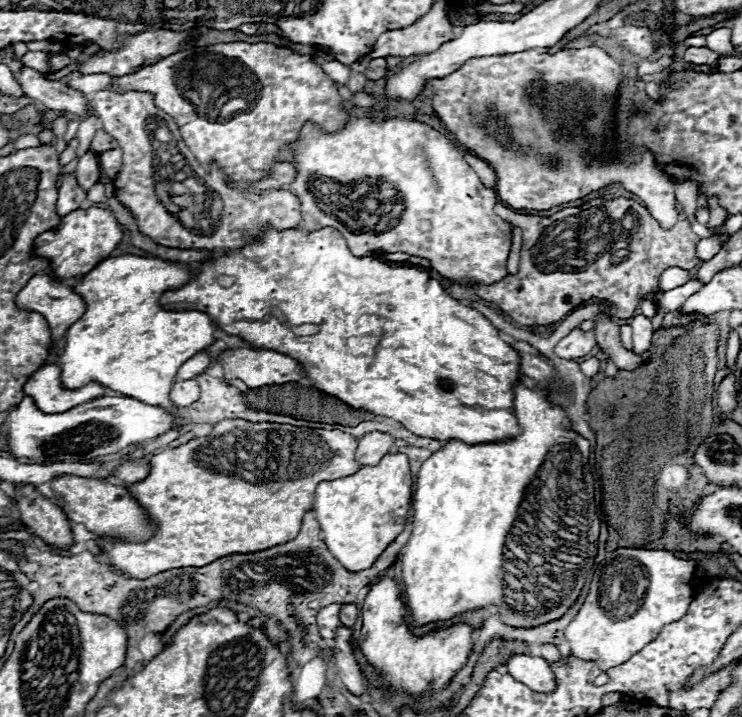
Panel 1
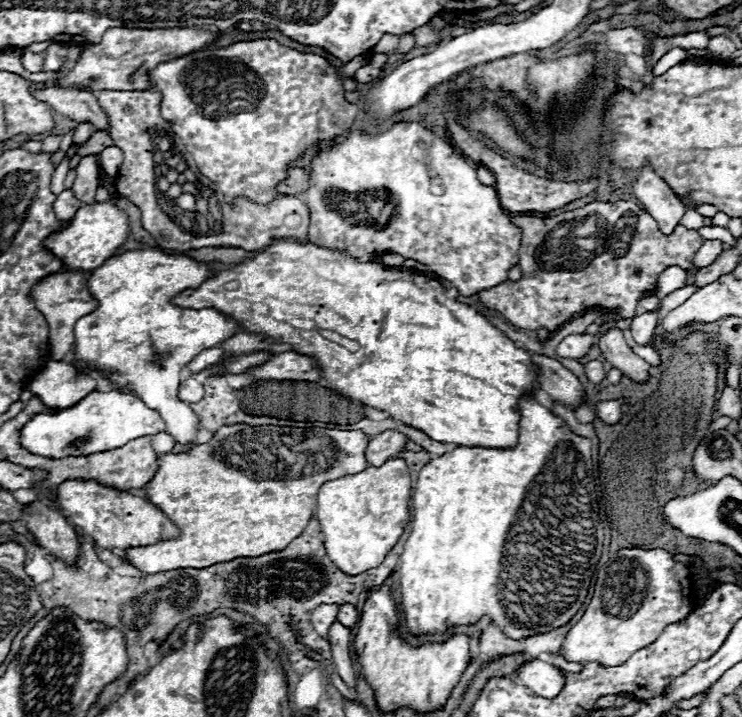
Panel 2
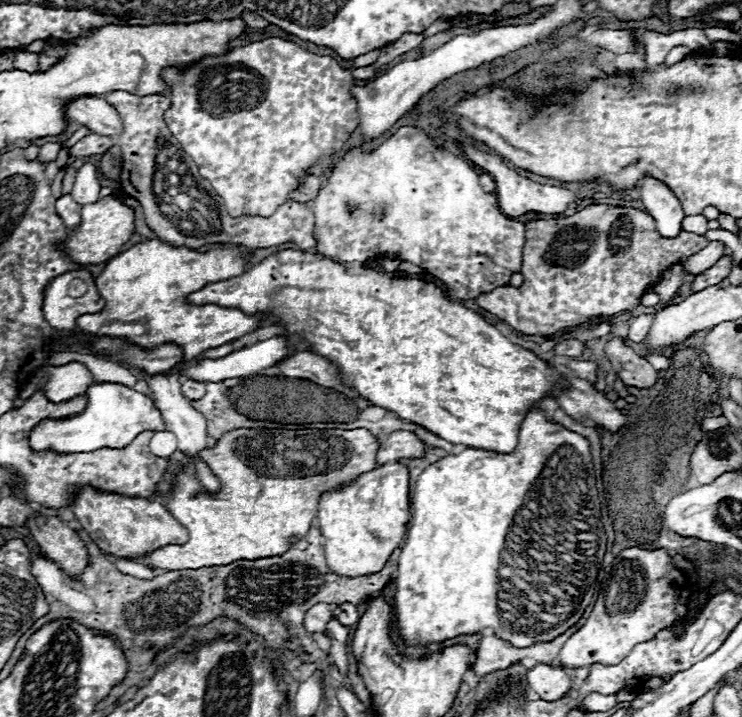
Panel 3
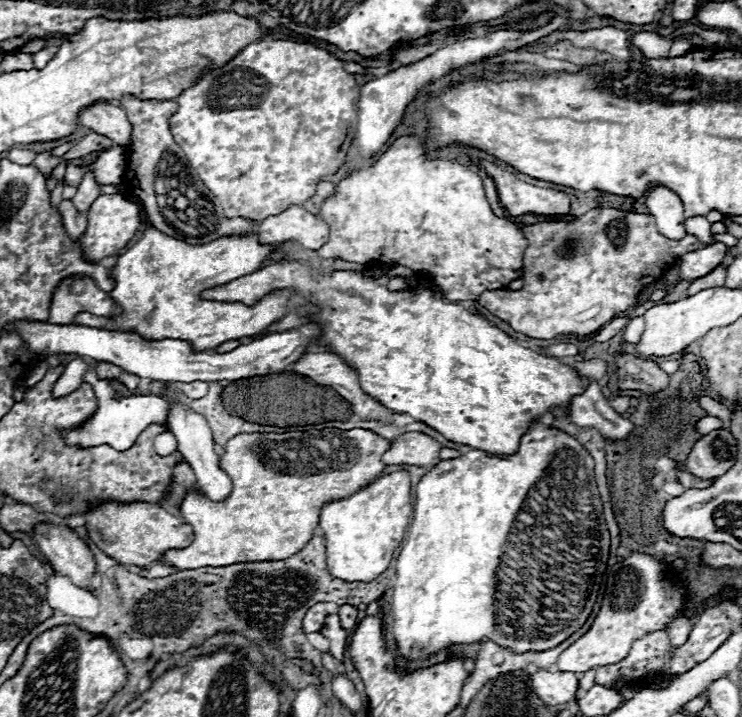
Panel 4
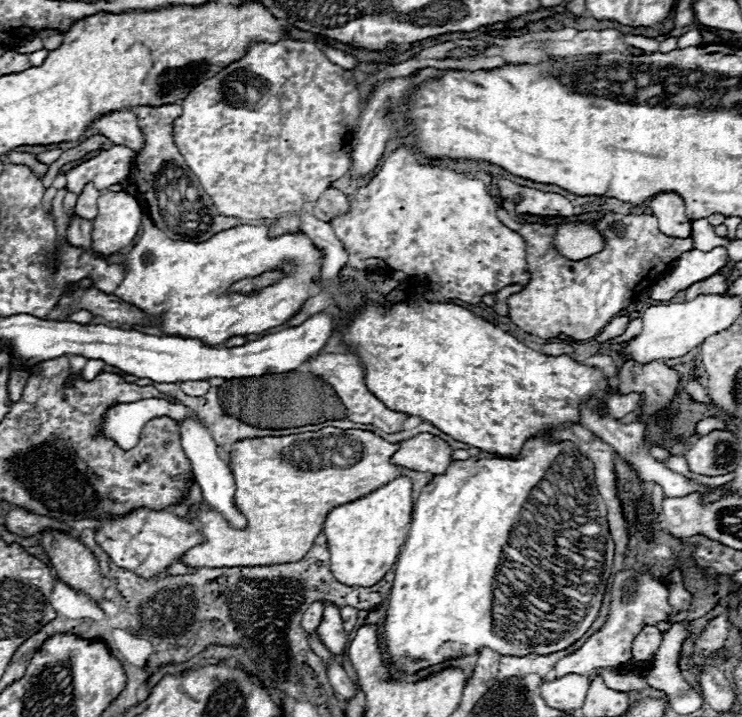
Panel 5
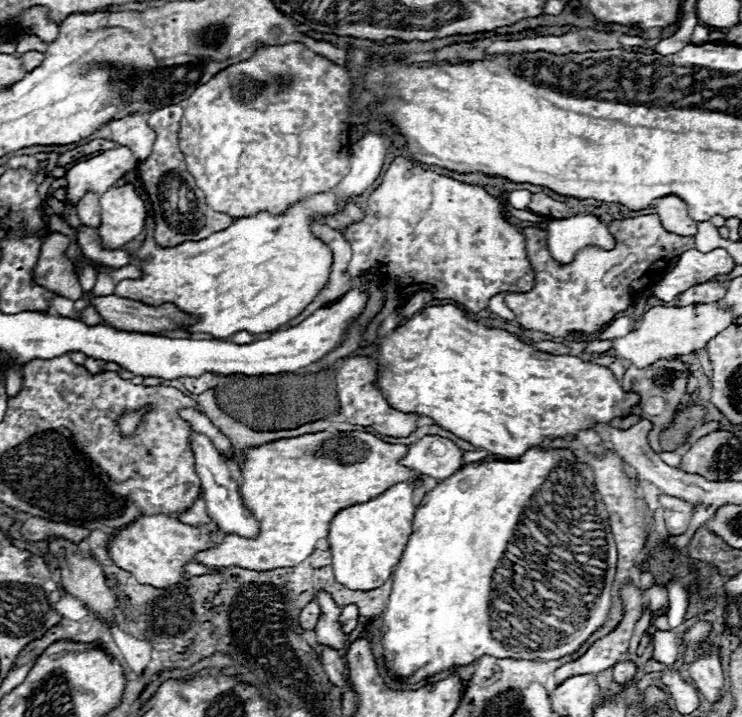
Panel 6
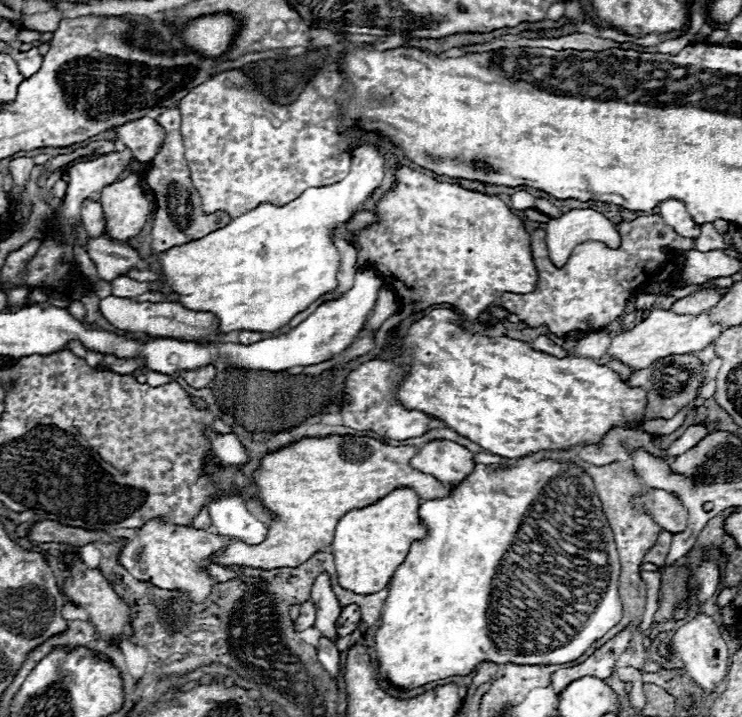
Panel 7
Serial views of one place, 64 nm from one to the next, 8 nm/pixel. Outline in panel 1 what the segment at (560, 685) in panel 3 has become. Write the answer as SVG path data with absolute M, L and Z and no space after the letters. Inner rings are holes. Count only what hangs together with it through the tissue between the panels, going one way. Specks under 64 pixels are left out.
M514 656L508 660L506 670L518 682L534 688L534 692L552 692L556 688L556 676L540 656Z

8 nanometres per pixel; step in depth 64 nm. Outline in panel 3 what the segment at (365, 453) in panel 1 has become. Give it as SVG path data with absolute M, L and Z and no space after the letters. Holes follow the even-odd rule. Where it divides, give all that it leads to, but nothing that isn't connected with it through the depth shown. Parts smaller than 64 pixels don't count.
M406 430L382 436L380 442L382 446L376 456L378 464L400 462L402 458L422 458L426 456L426 448L428 448L414 432L406 432Z

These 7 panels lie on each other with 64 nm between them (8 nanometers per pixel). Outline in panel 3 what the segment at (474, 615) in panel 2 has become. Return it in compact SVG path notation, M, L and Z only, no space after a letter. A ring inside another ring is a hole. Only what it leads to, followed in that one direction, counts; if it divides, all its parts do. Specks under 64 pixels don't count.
M534 408L528 412L520 428L520 442L512 454L466 448L458 456L446 456L430 464L418 476L410 502L411 519L406 540L399 545L394 596L398 634L404 644L440 644L492 628L498 638L516 648L526 648L564 634L592 604L596 572L606 554L608 538L600 516L590 446L576 432L548 422L542 410ZM554 550L572 556L576 562L574 570L554 572Z

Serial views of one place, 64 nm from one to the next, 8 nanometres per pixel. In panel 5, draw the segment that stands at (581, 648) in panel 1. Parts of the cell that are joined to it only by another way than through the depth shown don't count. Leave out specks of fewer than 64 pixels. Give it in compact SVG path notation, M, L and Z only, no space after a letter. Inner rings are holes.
M626 568L620 576L614 576L612 588L610 588L610 616L604 624L604 628L588 638L580 650L576 650L572 656L564 656L554 672L558 676L566 674L590 674L594 670L602 668L612 668L622 662L628 662L632 658L632 640L640 634L642 624L656 626L660 620L668 620L670 614L670 604L668 604L668 588L654 580L652 574L648 572L636 572L632 568Z

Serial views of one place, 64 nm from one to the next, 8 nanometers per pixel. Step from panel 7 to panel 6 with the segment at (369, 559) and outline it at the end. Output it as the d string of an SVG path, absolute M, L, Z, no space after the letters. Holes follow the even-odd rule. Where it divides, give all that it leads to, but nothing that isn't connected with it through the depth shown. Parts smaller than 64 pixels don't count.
M400 482L388 488L378 498L344 508L334 516L328 542L332 552L334 576L342 586L350 590L374 590L390 578L412 536L412 520L416 512L412 492L412 484Z

